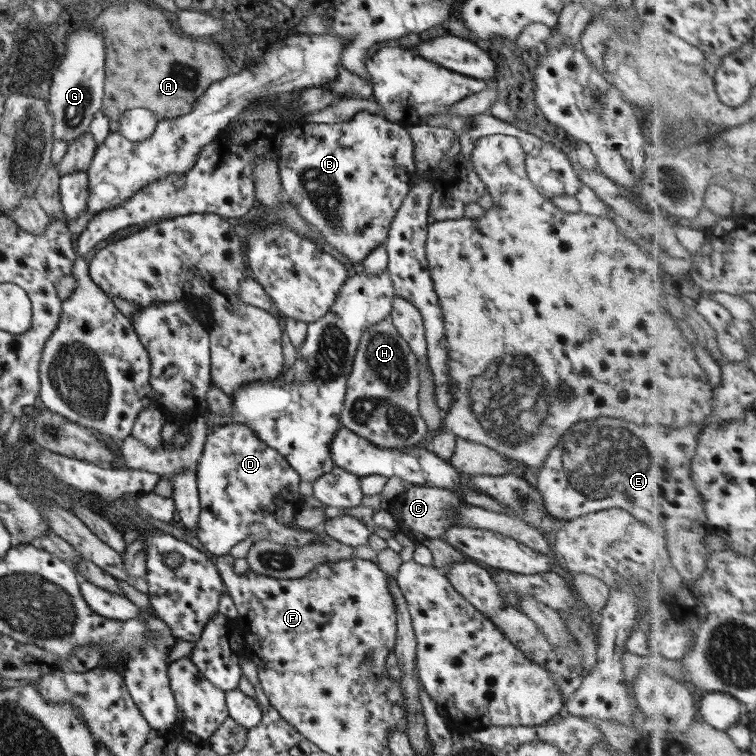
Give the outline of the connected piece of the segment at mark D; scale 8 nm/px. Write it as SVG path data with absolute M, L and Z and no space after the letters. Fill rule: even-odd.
M230 423L210 432L196 474L201 512L198 526L193 530L193 534L198 537L212 557L229 554L232 546L248 537L258 541L280 542L288 546L304 545L310 541L314 543L318 539L318 532L298 530L292 526L302 502L302 496L298 492L301 481L299 475L276 450L261 442L250 427L242 423Z

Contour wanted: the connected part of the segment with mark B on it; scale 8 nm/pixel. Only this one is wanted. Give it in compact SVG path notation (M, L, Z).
M362 110L349 121L338 124L307 123L303 120L279 143L277 166L286 200L296 206L298 214L312 224L309 228L322 236L326 244L334 246L348 262L359 267L366 256L388 238L392 219L419 178L414 165L414 143L408 134L408 127Z

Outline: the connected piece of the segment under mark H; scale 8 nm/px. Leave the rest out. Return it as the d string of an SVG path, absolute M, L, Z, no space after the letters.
M391 316L362 334L353 369L346 381L346 396L340 425L380 449L416 447L426 435L427 424L419 411L417 358L408 343L398 334Z

